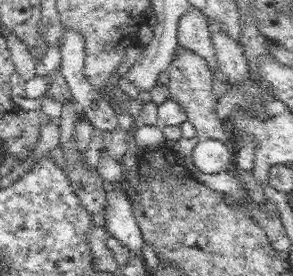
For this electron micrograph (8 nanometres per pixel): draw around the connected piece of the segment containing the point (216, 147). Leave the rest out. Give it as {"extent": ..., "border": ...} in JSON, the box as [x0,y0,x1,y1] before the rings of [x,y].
{"extent":[191,139,234,174],"border":[[[214,139],[200,141],[191,152],[197,171],[207,174],[233,169],[234,152],[229,144]]]}

